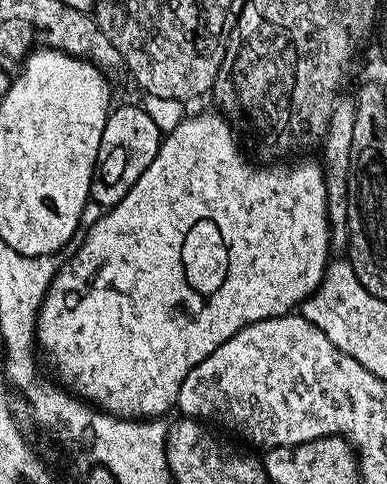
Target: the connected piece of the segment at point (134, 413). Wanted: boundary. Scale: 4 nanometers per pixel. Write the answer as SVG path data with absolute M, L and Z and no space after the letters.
M213 113L214 115L198 115L195 119L186 119L183 123L178 123L170 131L170 136L163 138L158 145L158 152L152 161L152 165L148 165L148 169L144 169L144 173L140 173L140 177L136 181L136 185L132 185L132 189L128 189L128 193L115 207L109 208L103 213L99 220L85 232L86 240L78 247L78 252L71 257L70 263L64 262L57 268L54 280L50 283L50 287L42 296L42 304L38 310L38 325L36 328L36 343L46 354L48 362L54 366L54 371L58 374L57 382L61 384L65 390L71 395L85 401L89 406L97 409L99 412L113 415L118 421L154 421L165 411L174 411L178 394L180 393L180 385L184 381L184 377L188 377L188 373L192 373L192 369L196 369L196 365L200 365L200 361L204 361L204 357L211 355L216 348L224 345L224 341L228 341L240 329L244 329L250 323L259 323L265 319L275 319L281 315L289 315L295 309L301 308L301 305L311 294L313 294L318 286L322 283L325 276L328 260L332 255L332 244L330 241L330 219L326 216L326 186L325 180L322 177L322 168L317 162L314 163L294 163L291 167L266 167L261 171L258 167L250 167L248 160L242 156L240 148L234 144L236 138L235 132L232 130L229 123L222 118L221 114Z

